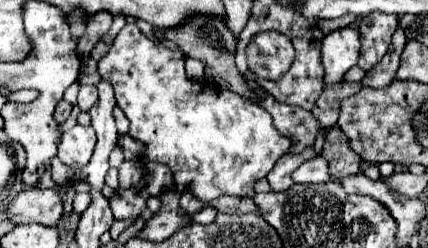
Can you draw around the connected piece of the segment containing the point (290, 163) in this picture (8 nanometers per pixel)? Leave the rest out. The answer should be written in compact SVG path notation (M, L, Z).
M310 148L310 150L304 150L300 156L282 156L276 164L274 164L274 170L270 170L270 174L266 174L266 180L272 188L272 192L286 192L292 184L292 178L290 174L308 158L316 156L316 152Z

